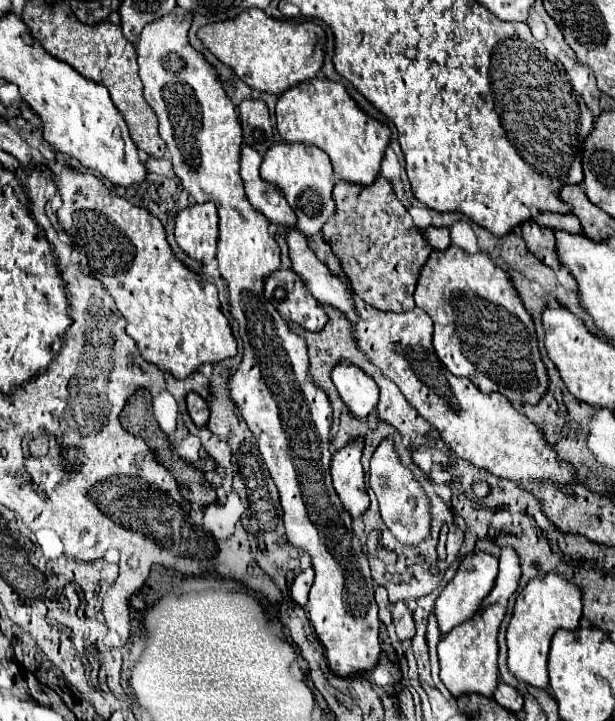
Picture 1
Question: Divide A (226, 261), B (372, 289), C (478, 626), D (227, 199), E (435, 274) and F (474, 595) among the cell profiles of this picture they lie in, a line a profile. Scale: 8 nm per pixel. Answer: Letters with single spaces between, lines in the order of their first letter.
A D
B
C
E
F

